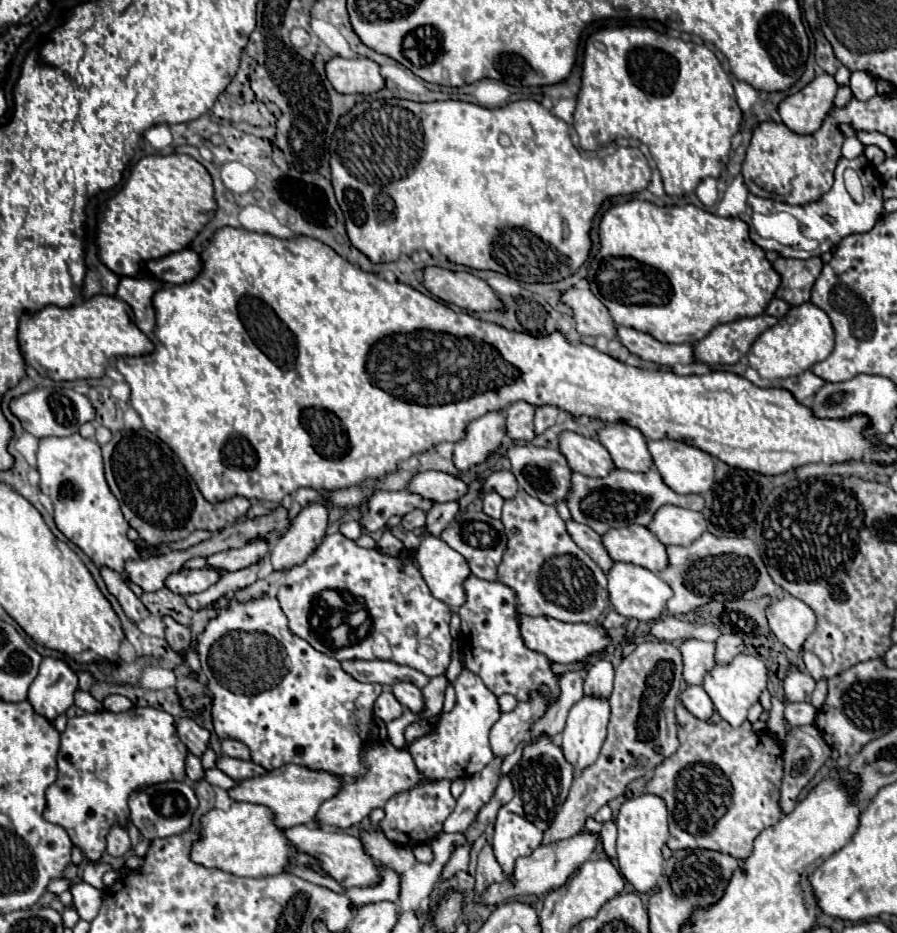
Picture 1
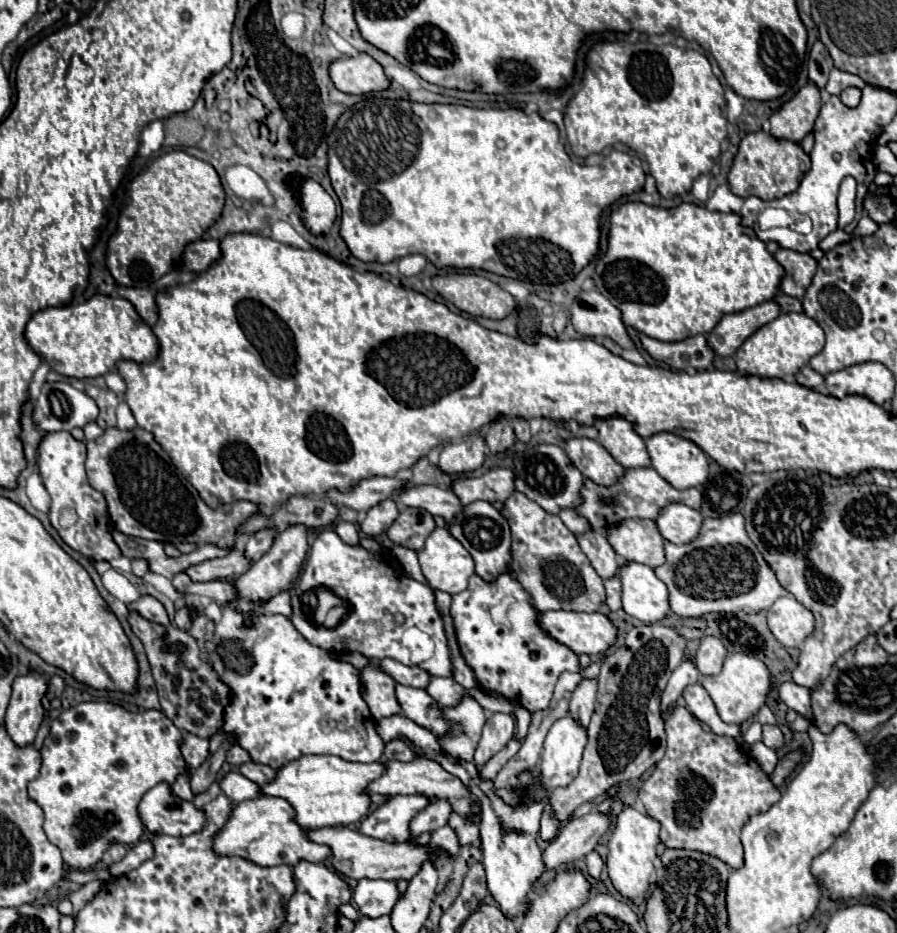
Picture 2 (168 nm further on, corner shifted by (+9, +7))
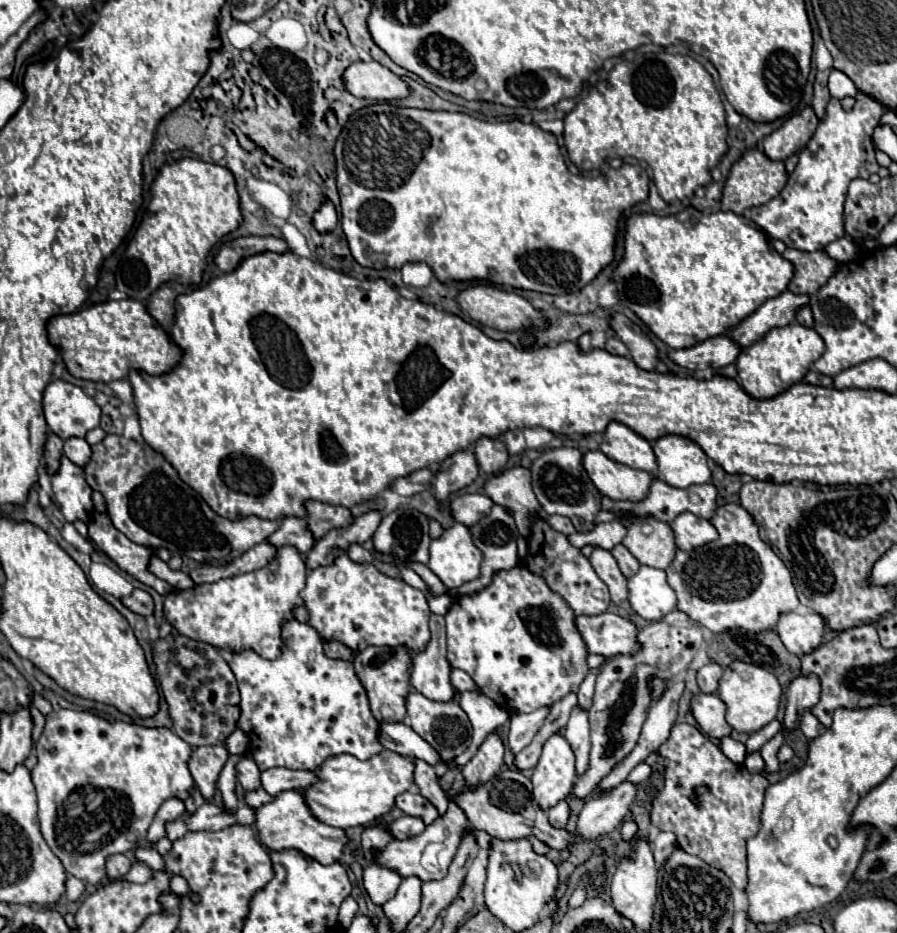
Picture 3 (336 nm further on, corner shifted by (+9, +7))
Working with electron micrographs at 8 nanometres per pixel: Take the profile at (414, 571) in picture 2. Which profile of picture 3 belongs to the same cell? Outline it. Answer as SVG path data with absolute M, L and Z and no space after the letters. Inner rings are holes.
M442 615L430 617L430 643L412 663L412 687L424 697L440 703L454 701L456 689L450 681L450 663L446 659L446 627Z

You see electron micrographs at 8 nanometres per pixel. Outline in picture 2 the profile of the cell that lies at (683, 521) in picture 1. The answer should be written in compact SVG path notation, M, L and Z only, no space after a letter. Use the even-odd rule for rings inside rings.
M672 503L666 505L658 517L656 517L656 525L660 535L670 541L670 543L688 543L692 541L702 525L702 515L700 511L684 505L684 503Z

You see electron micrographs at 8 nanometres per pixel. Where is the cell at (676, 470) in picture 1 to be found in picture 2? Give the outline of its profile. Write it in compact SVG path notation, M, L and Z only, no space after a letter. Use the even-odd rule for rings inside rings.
M656 433L646 441L652 469L676 489L698 487L708 477L708 457L692 441L674 433Z

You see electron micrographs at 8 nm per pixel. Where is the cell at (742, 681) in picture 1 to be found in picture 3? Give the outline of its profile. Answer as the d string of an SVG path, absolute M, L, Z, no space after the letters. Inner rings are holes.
M734 661L732 665L728 665L724 669L724 675L722 675L720 687L718 687L718 695L728 707L726 721L730 723L730 727L740 733L754 733L754 731L760 731L764 725L768 725L772 719L776 719L782 689L780 689L778 679L772 673L768 673L766 669L762 669L758 665Z

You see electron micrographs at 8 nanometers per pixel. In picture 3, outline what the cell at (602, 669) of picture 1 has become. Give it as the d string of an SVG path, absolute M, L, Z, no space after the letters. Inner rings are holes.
M574 707L570 721L566 725L566 741L570 743L576 757L578 775L588 769L588 753L590 753L590 731L588 731L588 713L580 707Z

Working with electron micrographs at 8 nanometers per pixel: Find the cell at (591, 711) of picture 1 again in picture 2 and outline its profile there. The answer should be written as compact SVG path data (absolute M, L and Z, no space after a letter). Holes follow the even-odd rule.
M566 715L552 725L544 741L540 763L540 775L546 789L568 785L576 777L586 741L586 727L572 715Z

